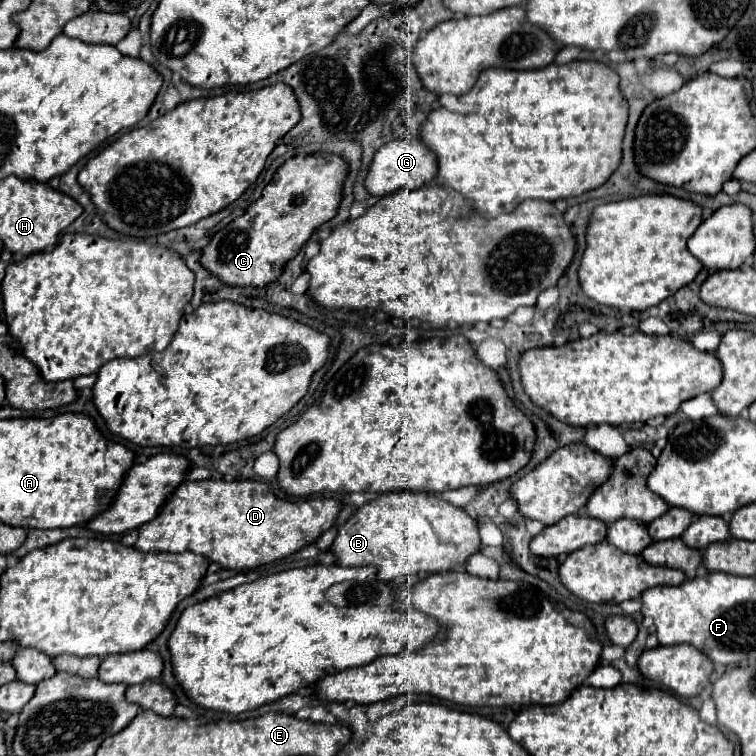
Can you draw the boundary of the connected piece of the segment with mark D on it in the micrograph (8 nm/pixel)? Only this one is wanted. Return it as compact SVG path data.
M204 479L182 483L160 507L156 519L138 527L134 549L138 551L192 551L218 563L222 569L246 571L282 559L316 541L328 531L340 503L334 499L284 501L270 493L262 481Z

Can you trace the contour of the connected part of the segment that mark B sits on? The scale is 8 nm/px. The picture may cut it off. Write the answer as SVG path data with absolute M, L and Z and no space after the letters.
M392 491L392 493L382 493L376 499L358 507L356 513L338 527L330 551L336 557L336 565L342 567L374 565L378 581L398 581L408 575L430 575L430 573L452 571L458 563L462 567L464 561L474 551L478 551L478 547L480 547L478 527L474 525L474 519L464 509L458 509L434 495Z

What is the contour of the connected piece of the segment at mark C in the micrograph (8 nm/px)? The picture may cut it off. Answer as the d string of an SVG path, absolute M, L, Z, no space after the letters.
M298 155L294 159L288 159L274 173L274 177L278 179L272 179L264 187L262 197L254 201L252 207L248 207L242 217L234 219L230 225L214 233L210 243L204 247L200 263L210 275L218 277L222 283L236 285L236 287L266 287L274 283L280 277L288 259L294 259L302 249L302 245L310 239L310 235L322 223L330 221L336 215L342 199L342 181L346 177L346 163L336 155L328 155L328 159L322 155L306 155L306 157Z

